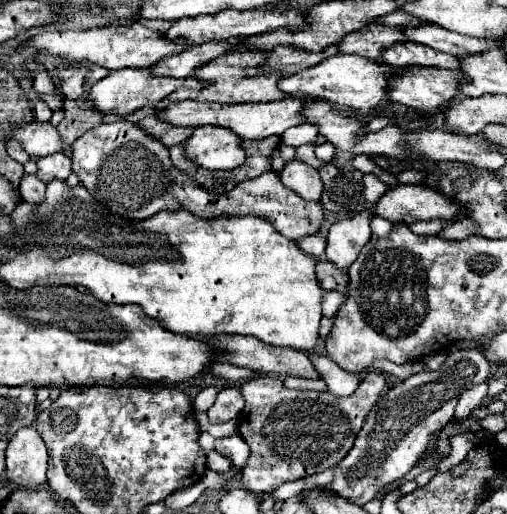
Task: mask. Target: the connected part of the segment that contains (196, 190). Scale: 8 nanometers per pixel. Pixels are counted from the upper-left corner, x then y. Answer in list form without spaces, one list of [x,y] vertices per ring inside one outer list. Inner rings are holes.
[[[124,119],[102,123],[96,129],[86,131],[72,145],[72,171],[80,177],[80,183],[88,187],[88,191],[112,213],[130,219],[146,219],[164,209],[188,209],[202,219],[220,215],[256,215],[272,223],[278,233],[284,233],[284,237],[292,241],[300,241],[306,235],[318,233],[324,221],[322,205],[300,199],[300,195],[284,187],[274,171],[242,181],[234,187],[234,191],[224,195],[212,195],[204,191],[200,185],[196,185],[196,181],[172,167],[168,149],[164,145],[156,143],[156,139],[148,139],[144,131],[136,131],[136,123],[128,123]]]

